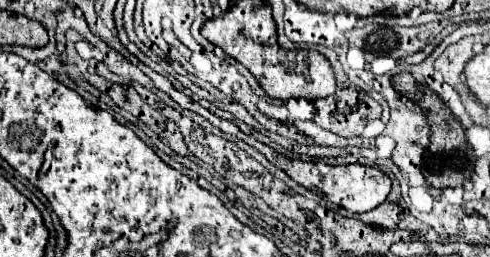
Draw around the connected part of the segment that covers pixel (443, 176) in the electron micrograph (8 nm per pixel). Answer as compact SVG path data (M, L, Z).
M442 99L436 101L436 105L432 107L430 115L434 119L430 119L430 147L424 155L424 165L422 165L422 173L426 177L426 181L436 187L436 189L446 189L446 187L460 187L466 179L470 179L472 175L472 165L474 165L474 155L472 149L466 141L466 133L462 123L448 111L448 107L444 107Z

